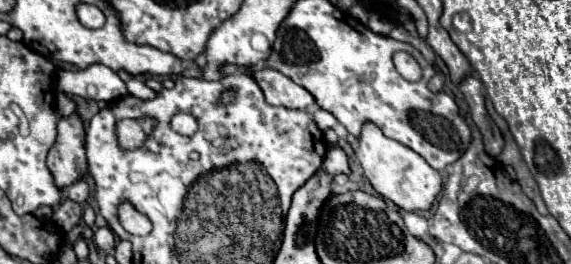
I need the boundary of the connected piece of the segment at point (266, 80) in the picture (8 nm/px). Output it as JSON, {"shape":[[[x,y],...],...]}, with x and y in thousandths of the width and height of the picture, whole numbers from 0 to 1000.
{"shape":[[[424,254],[424,269],[434,269],[452,330],[459,337],[466,390],[473,398],[494,398],[508,413],[536,413],[543,390],[550,390],[550,367],[525,322],[518,322],[511,299],[494,284],[483,261],[462,254],[462,261],[441,261]]]}

